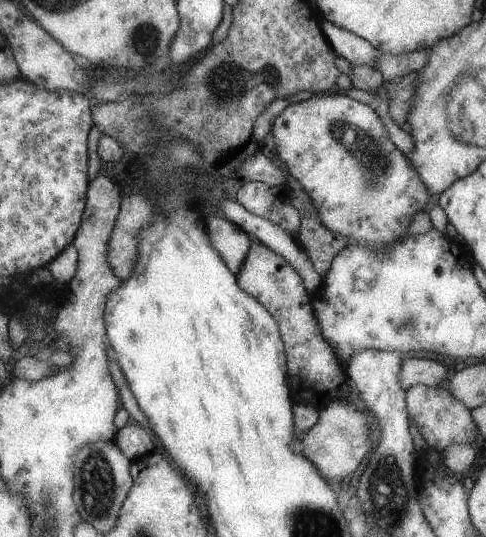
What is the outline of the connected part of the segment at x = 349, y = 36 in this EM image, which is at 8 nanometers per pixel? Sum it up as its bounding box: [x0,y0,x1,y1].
[320,20,376,67]

